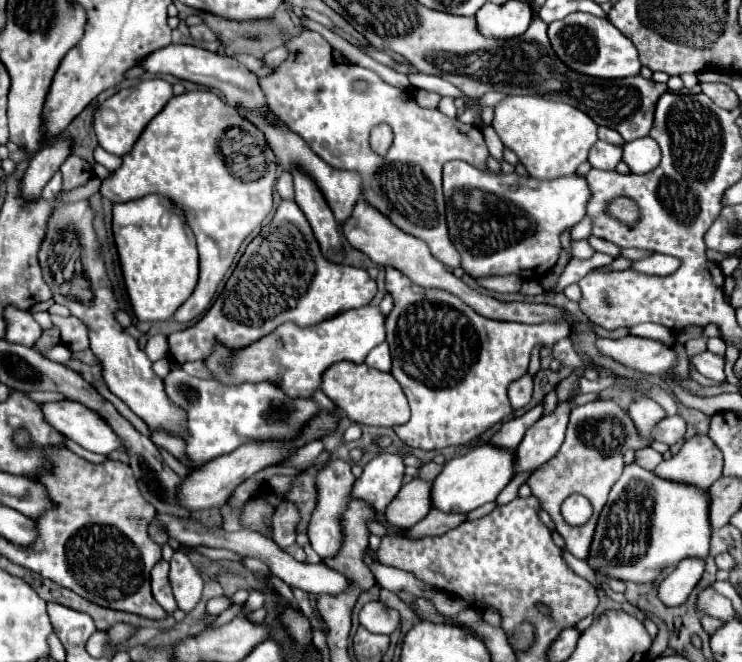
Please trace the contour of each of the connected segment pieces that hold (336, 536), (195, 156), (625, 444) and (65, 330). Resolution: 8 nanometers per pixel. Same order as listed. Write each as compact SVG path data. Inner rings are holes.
M330 460L324 468L320 468L316 472L314 478L314 486L318 490L318 498L316 498L316 506L312 510L312 520L308 524L308 538L310 538L310 546L314 548L314 552L320 558L332 558L338 554L340 546L342 546L342 532L340 532L340 516L346 510L348 502L350 502L350 490L354 484L354 476L350 472L350 464L344 460Z
M194 90L174 96L168 106L146 126L132 154L100 186L100 194L112 202L136 200L146 194L164 194L186 212L186 220L198 238L200 278L192 296L176 310L174 320L200 318L214 292L234 262L244 238L262 224L272 210L276 158L264 134L218 94Z
M596 400L584 406L578 406L570 414L566 440L556 452L554 458L550 458L540 470L536 470L528 478L528 486L532 494L542 502L542 508L552 516L556 522L556 530L566 540L566 548L576 558L588 558L588 546L592 544L592 534L596 528L596 518L600 516L600 510L606 504L610 488L616 484L624 470L624 452L626 450L640 450L648 446L644 438L640 438L632 418L612 400ZM570 494L582 494L590 498L594 506L594 516L584 526L570 526L560 514L560 504Z
M51 315L51 320L60 330L64 346L68 346L72 352L82 352L88 348L88 330L84 330L86 326L76 322L74 316Z

